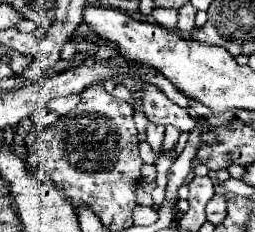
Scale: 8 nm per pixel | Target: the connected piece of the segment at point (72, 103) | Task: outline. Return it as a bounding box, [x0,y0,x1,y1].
[49,94,79,116]

